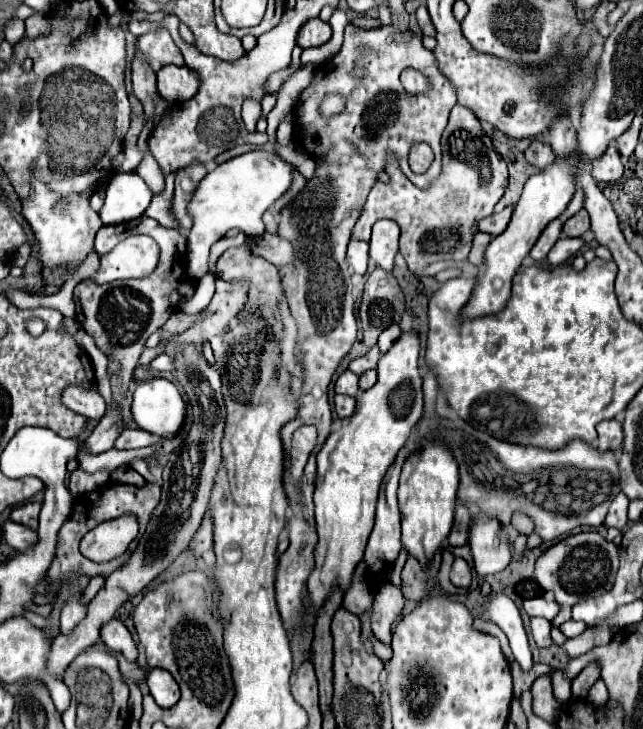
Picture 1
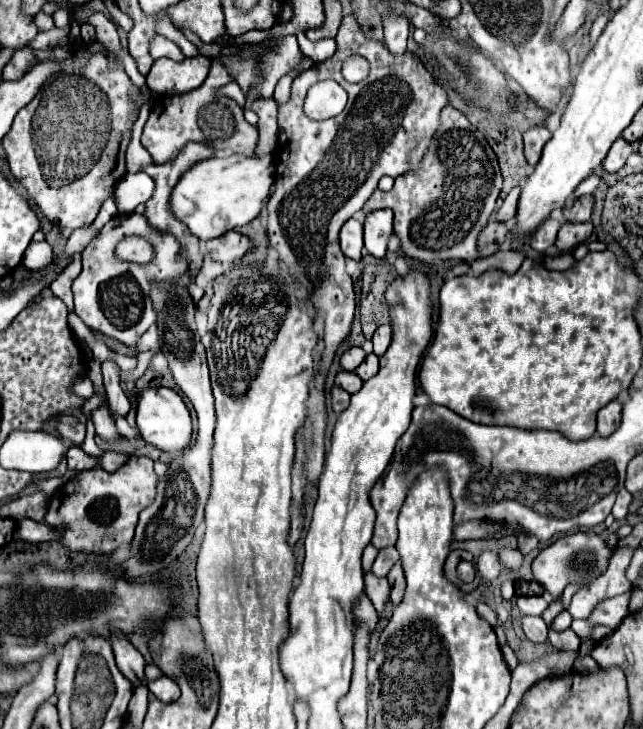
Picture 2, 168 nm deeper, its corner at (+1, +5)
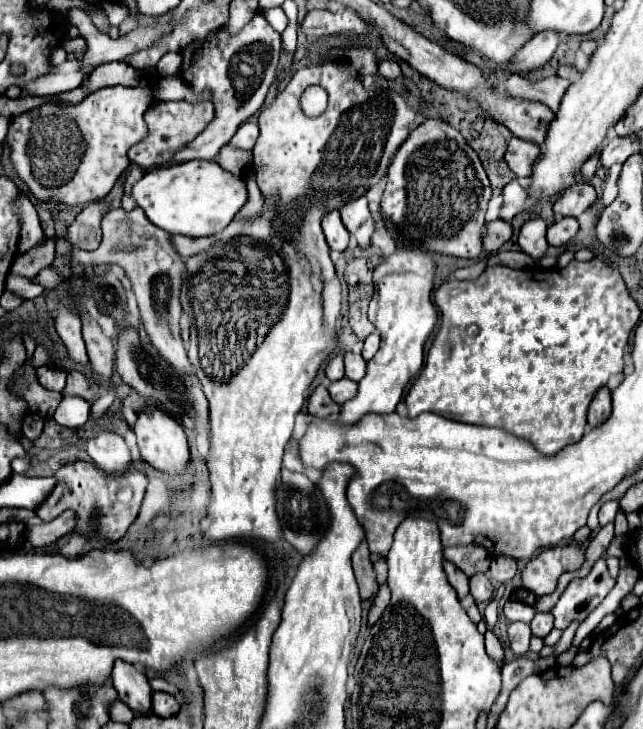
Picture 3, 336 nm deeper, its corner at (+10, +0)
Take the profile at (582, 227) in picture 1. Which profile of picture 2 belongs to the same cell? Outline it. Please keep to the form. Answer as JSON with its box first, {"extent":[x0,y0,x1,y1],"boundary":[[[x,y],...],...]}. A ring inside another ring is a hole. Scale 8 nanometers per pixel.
{"extent":[564,195,592,223],"boundary":[[[586,195],[586,197],[580,197],[570,209],[564,209],[564,219],[568,223],[584,223],[584,221],[590,221],[590,215],[592,215],[592,197]]]}

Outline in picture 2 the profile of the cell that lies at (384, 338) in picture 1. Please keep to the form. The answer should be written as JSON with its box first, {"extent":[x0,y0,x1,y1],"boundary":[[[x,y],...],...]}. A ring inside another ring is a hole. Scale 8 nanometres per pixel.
{"extent":[372,325,392,357],"boundary":[[[380,325],[372,337],[372,343],[374,343],[374,353],[378,357],[384,355],[384,351],[388,349],[390,345],[390,339],[392,339],[392,325]]]}

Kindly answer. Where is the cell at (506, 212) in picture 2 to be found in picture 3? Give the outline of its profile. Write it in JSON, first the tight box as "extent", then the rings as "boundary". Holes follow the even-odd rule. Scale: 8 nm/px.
{"extent":[501,180,527,222],"boundary":[[[511,180],[505,188],[503,188],[503,208],[501,208],[501,218],[511,222],[511,218],[515,214],[519,214],[525,208],[527,202],[527,188],[523,188],[519,184],[519,180]]]}

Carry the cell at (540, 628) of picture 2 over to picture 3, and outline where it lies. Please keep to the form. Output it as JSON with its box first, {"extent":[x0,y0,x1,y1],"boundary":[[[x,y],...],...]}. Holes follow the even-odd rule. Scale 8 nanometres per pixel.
{"extent":[509,622,531,656],"boundary":[[[511,622],[509,624],[509,646],[515,656],[523,656],[529,650],[529,638],[531,638],[531,628],[525,622]]]}

